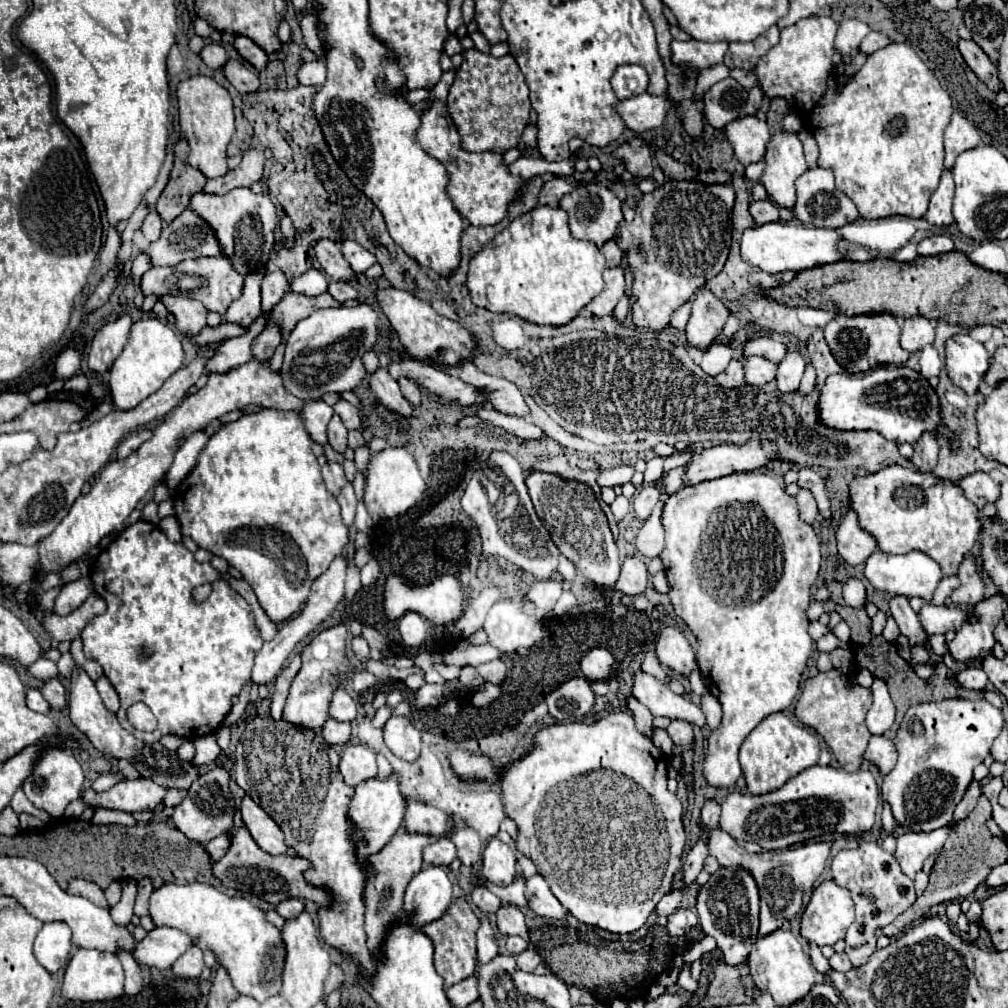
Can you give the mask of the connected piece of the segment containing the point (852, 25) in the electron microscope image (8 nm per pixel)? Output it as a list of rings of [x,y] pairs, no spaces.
[[[844,20],[838,24],[838,34],[834,40],[834,48],[836,52],[840,52],[842,56],[850,56],[854,54],[854,50],[858,50],[862,38],[870,32],[868,24],[860,22],[860,20]]]

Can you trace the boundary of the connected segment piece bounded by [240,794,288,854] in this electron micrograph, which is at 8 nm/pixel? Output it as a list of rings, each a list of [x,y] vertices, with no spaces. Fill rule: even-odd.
[[[248,794],[244,796],[240,810],[242,810],[242,818],[244,818],[248,832],[252,834],[252,838],[264,852],[284,854],[288,850],[286,838],[284,838],[280,826]]]

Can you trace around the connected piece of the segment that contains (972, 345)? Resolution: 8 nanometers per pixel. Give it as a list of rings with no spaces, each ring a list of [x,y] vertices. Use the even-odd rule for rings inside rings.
[[[956,334],[946,344],[946,370],[950,380],[966,394],[978,392],[990,368],[990,356],[982,342],[968,334]]]

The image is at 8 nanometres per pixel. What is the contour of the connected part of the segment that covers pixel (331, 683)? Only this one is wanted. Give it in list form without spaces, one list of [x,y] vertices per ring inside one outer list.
[[[336,624],[332,628],[322,630],[318,636],[314,636],[312,642],[302,650],[304,664],[302,664],[302,670],[298,672],[298,676],[290,688],[290,694],[288,694],[288,700],[284,706],[284,714],[282,714],[282,718],[286,718],[286,722],[290,722],[294,726],[310,728],[314,732],[320,730],[328,718],[328,704],[330,704],[332,692],[338,688],[338,684],[336,684],[338,676],[350,678],[356,692],[364,692],[378,682],[378,678],[368,670],[362,670],[362,672],[352,670],[352,666],[344,654],[346,652],[346,638],[348,638],[348,626]]]

